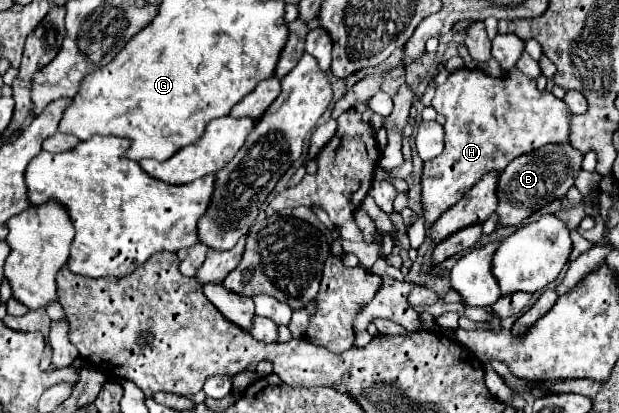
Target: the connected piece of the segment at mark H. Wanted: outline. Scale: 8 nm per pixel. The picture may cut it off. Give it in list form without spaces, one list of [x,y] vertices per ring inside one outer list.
[[[517,67],[505,71],[501,77],[491,77],[479,69],[457,69],[443,85],[435,89],[431,107],[445,115],[445,147],[443,153],[431,161],[423,163],[421,177],[421,209],[423,221],[435,223],[451,205],[455,205],[483,175],[491,171],[503,171],[515,157],[539,149],[549,143],[569,141],[569,119],[567,107],[549,91],[539,91],[535,79],[523,75]]]

